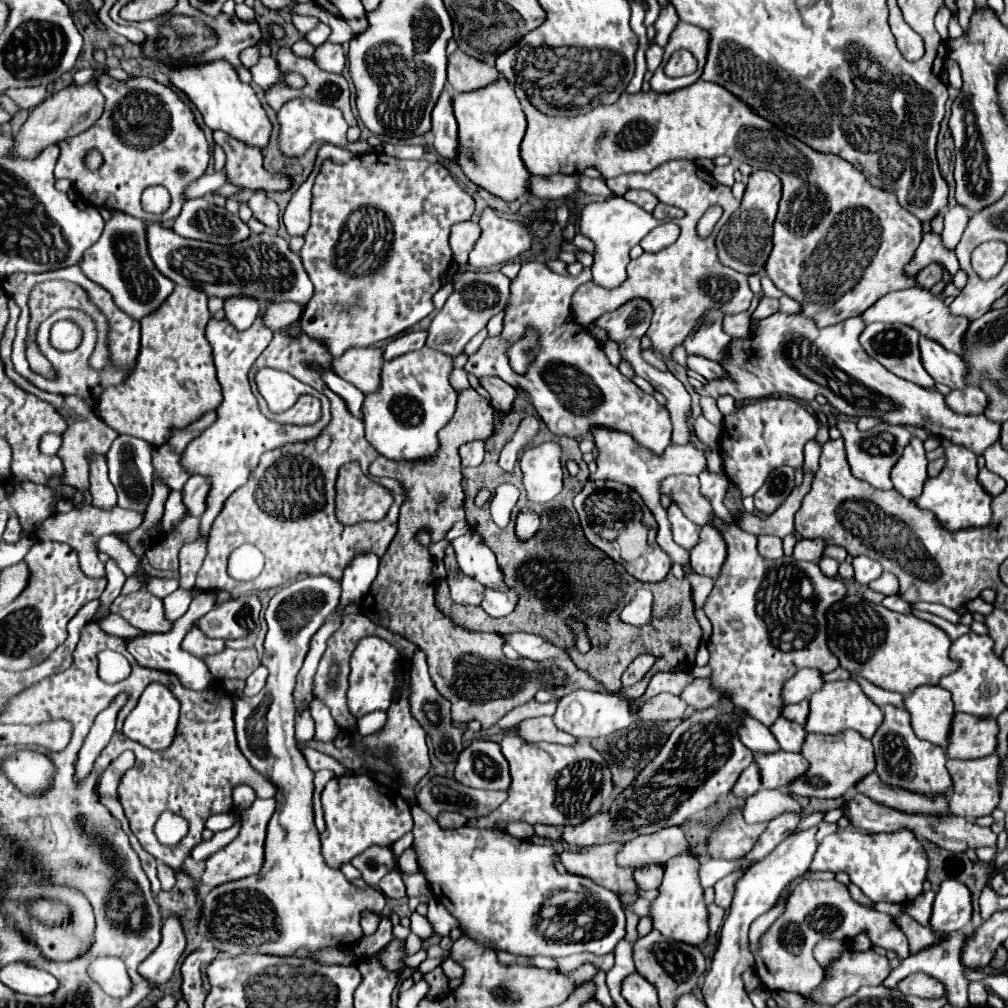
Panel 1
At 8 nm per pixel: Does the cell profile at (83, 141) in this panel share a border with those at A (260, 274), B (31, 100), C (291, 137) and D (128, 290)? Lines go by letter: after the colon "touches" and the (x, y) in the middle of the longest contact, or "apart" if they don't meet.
A: touches (153, 222)
B: apart
C: apart
D: touches (131, 215)

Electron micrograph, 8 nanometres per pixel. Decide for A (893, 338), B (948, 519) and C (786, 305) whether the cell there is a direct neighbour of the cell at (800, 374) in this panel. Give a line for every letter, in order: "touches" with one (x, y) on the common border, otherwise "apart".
A: touches (885, 367)
B: touches (961, 446)
C: touches (789, 313)

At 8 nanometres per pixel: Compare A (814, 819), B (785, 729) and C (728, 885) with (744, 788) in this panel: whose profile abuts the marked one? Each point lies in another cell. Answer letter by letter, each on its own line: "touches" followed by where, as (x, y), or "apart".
A: apart
B: apart
C: apart

